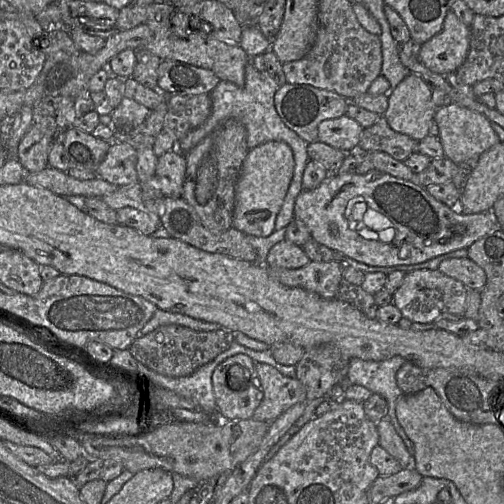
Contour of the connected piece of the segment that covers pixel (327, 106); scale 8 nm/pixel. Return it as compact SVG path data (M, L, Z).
M284 84L275 92L276 111L291 130L306 143L318 142L318 127L323 121L346 115L349 101L341 95L308 84Z

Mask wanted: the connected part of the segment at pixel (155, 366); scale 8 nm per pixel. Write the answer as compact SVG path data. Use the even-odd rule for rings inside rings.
M170 324L160 326L143 337L136 335L136 339L128 350L137 361L149 369L161 375L176 378L191 375L227 350L234 341L234 333L229 330L202 332Z

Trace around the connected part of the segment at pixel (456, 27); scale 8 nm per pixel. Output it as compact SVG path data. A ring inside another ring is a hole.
M449 11L442 29L420 46L418 59L429 70L448 76L465 61L470 45L470 27Z

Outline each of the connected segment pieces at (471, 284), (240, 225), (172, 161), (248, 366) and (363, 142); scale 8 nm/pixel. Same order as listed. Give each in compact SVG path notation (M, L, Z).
M450 258L442 261L438 270L463 283L466 288L481 291L486 284L484 270L468 258Z
M269 141L250 149L235 184L232 227L246 235L271 235L293 178L294 166L293 151L284 142Z
M175 149L158 157L155 176L165 197L181 198L185 173L184 153Z
M237 354L221 362L213 375L213 392L218 415L222 420L252 419L255 409L263 399L263 391L255 371L255 361L244 354Z
M379 116L370 127L363 128L358 149L385 152L398 161L404 161L417 152L419 141L393 130L384 116Z

